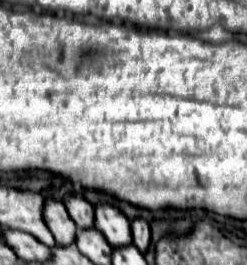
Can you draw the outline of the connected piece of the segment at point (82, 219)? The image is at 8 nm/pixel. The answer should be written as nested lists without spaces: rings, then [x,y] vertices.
[[[65,194],[65,206],[77,228],[93,226],[93,206],[85,200],[83,194]]]

